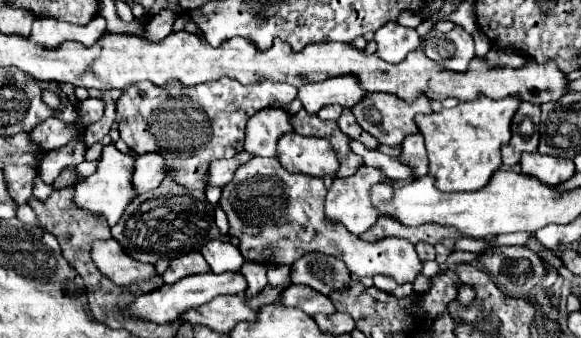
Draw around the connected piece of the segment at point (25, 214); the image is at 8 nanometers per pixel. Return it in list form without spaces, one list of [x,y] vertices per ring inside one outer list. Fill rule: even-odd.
[[[21,205],[21,207],[17,207],[17,217],[19,217],[23,223],[27,223],[27,225],[35,225],[35,227],[39,227],[37,217],[35,217],[35,211],[33,211],[29,205]]]

